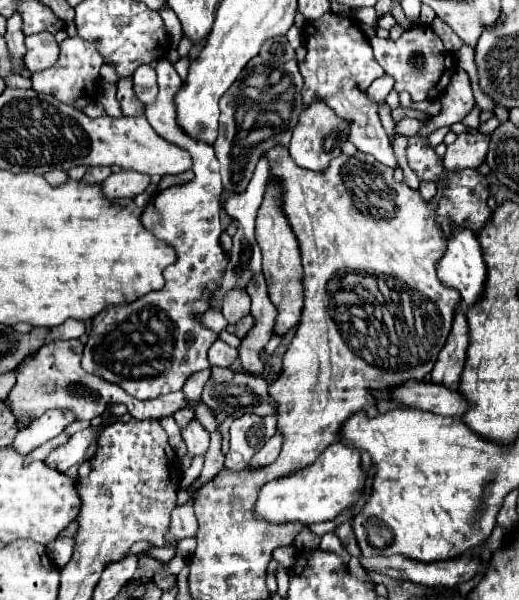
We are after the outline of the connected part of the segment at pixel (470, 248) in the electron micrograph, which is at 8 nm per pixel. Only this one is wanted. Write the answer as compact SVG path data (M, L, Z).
M453 229L453 235L447 239L447 249L443 253L443 259L439 259L439 267L437 267L437 275L439 279L447 285L459 291L461 301L467 307L473 307L475 303L479 303L483 299L485 293L485 273L487 273L487 265L483 259L483 251L479 241L475 239L475 235L469 229Z

